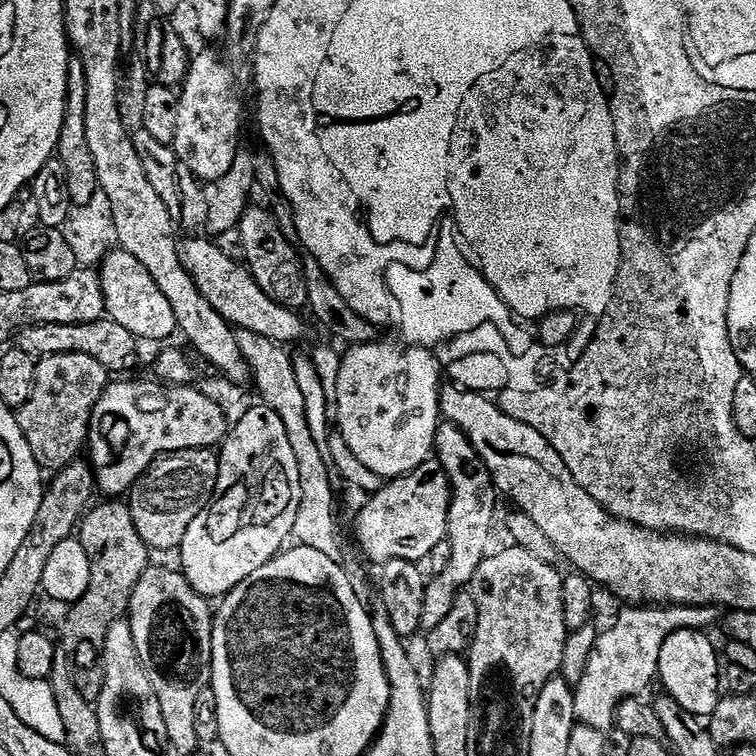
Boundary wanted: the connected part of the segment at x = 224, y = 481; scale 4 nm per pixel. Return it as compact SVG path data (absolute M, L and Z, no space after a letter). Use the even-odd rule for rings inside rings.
M257 404L258 406L252 407L248 412L244 413L242 418L229 429L227 438L220 446L219 457L219 478L216 483L216 490L212 502L208 507L194 518L190 524L190 529L186 532L186 538L180 547L180 554L182 554L181 569L187 580L194 586L197 593L205 598L222 598L229 595L233 589L237 588L241 582L254 574L256 570L260 570L266 562L273 559L273 557L280 554L281 550L285 547L284 542L291 539L292 530L297 522L298 512L301 508L301 480L298 468L298 460L296 460L295 450L290 442L290 436L286 430L286 424L282 420L282 416L274 411L272 407L265 404Z

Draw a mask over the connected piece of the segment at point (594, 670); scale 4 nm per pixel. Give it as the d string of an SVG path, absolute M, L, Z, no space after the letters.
M695 604L667 606L628 606L611 625L605 627L590 654L586 674L574 686L576 689L576 719L580 724L607 733L616 723L616 709L623 700L644 694L657 679L659 655L668 635L683 628L703 629L704 616Z

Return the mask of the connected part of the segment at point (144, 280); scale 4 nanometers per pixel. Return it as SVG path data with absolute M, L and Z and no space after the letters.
M113 250L99 265L98 271L104 290L104 307L111 320L118 322L118 326L126 326L130 334L144 342L168 340L172 335L177 335L174 310L170 308L166 294L158 288L158 282L150 278L146 266L142 266L134 254Z

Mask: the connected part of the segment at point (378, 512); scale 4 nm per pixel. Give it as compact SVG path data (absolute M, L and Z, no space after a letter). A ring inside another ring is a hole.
M429 458L407 476L389 479L383 488L371 493L369 500L356 516L356 540L370 559L377 560L377 565L392 560L427 561L434 546L447 537L452 483L435 458Z

